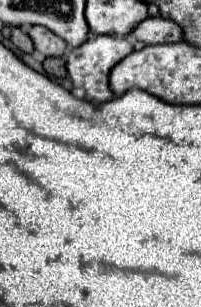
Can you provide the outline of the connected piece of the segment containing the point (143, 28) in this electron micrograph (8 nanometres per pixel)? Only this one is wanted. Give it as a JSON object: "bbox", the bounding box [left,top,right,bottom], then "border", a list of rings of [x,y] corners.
{"bbox":[130,16,182,44],"border":[[[156,16],[156,18],[146,18],[138,28],[134,28],[130,38],[140,40],[144,44],[180,42],[182,40],[182,28],[172,20]]]}

